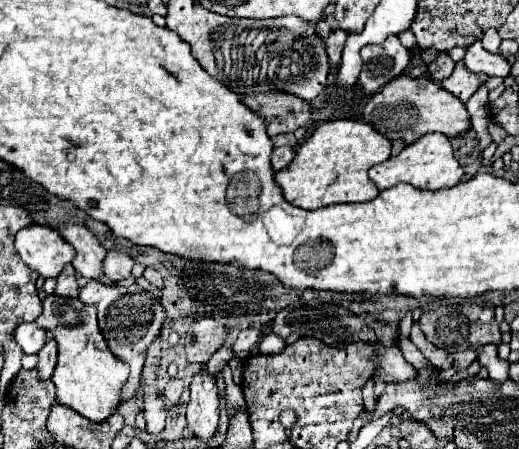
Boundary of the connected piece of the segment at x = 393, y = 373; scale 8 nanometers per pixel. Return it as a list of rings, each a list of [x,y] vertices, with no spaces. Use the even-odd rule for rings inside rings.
[[[375,344],[377,354],[379,354],[379,366],[377,366],[377,374],[381,374],[383,378],[387,378],[389,384],[393,382],[407,382],[415,378],[415,368],[403,358],[399,346],[395,348],[383,348],[381,344]]]

